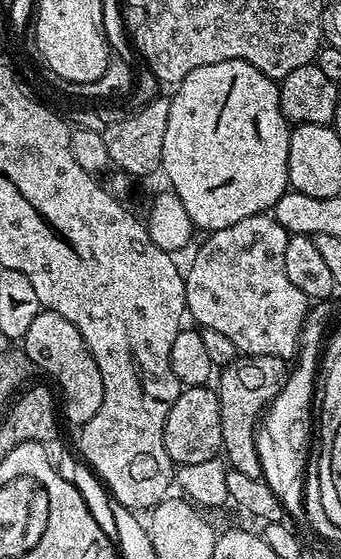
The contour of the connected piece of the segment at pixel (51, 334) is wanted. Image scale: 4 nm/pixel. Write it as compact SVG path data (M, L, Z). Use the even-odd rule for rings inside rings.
M42 310L27 330L23 350L34 366L53 376L52 383L59 389L59 404L63 409L64 419L66 416L74 426L80 426L91 422L91 418L99 414L99 406L103 406L103 378L79 330L71 322L67 322L67 318Z

